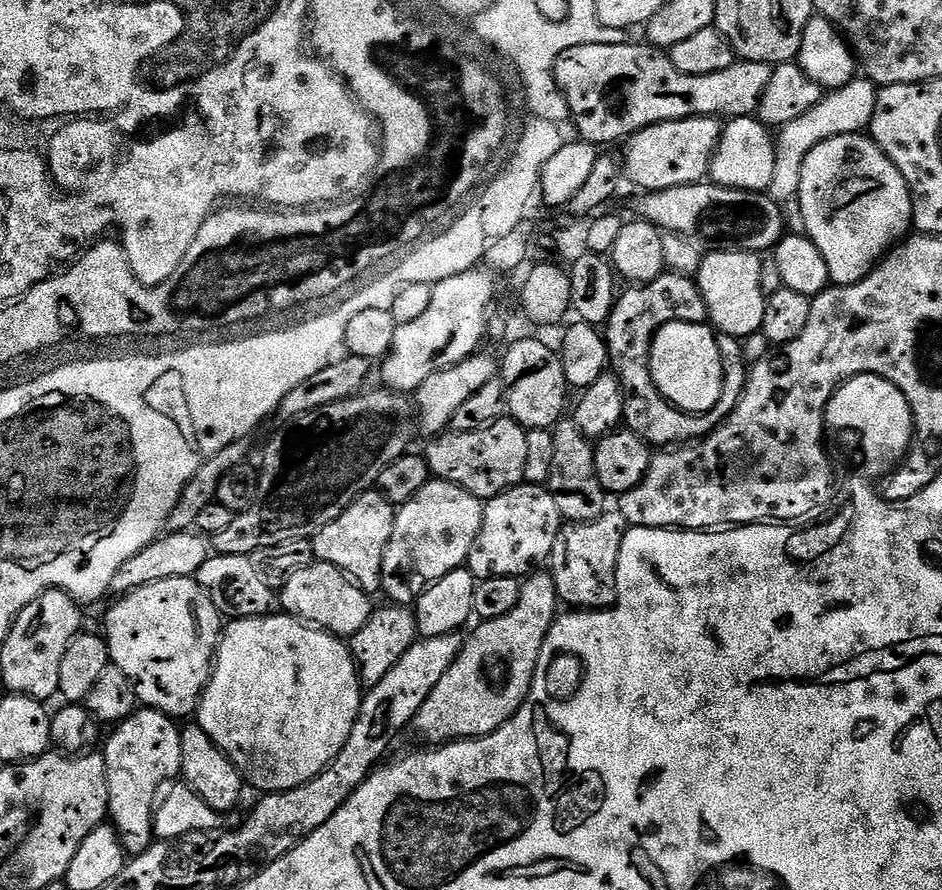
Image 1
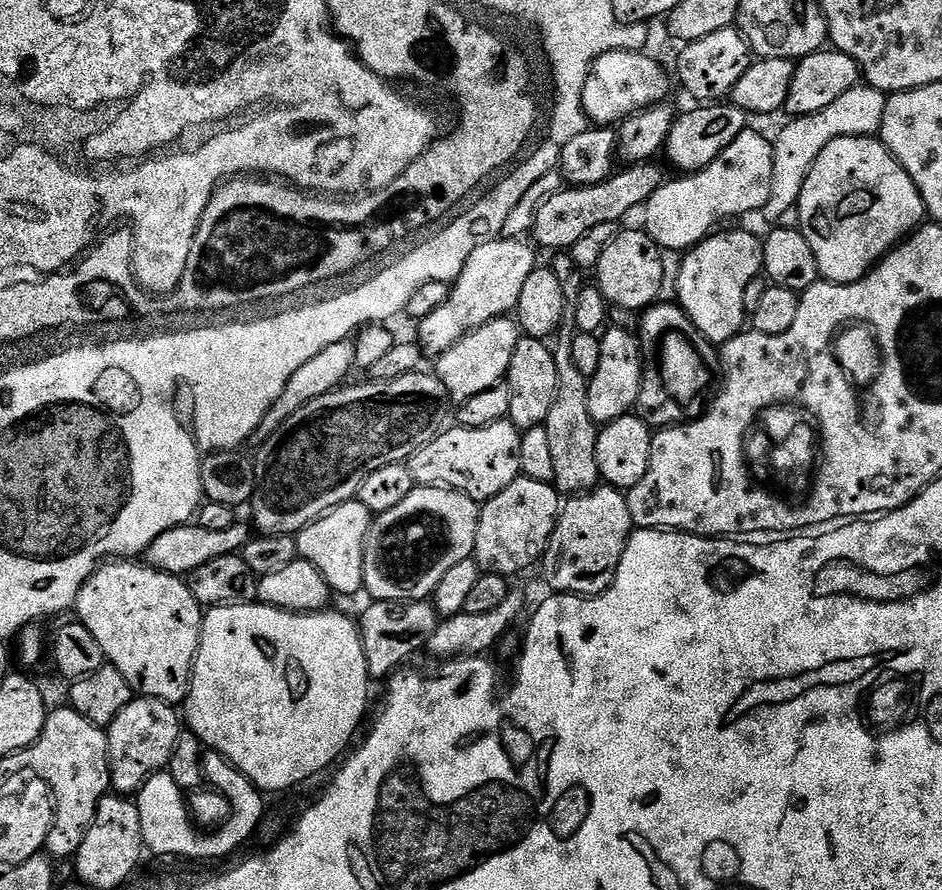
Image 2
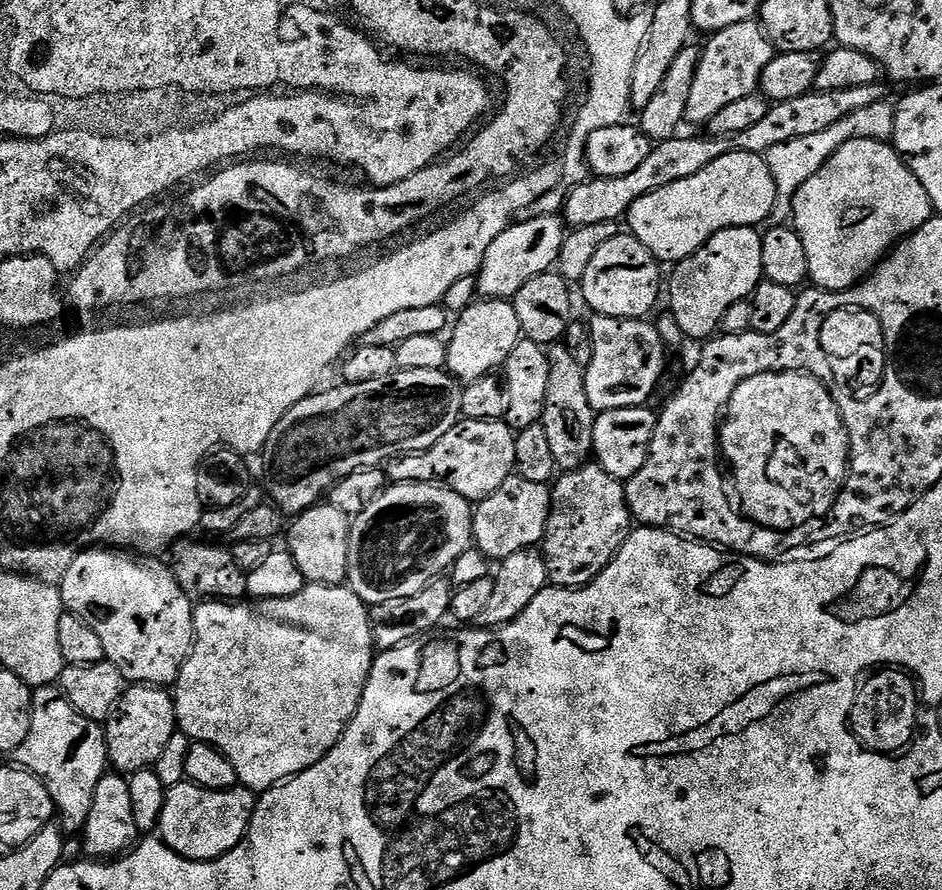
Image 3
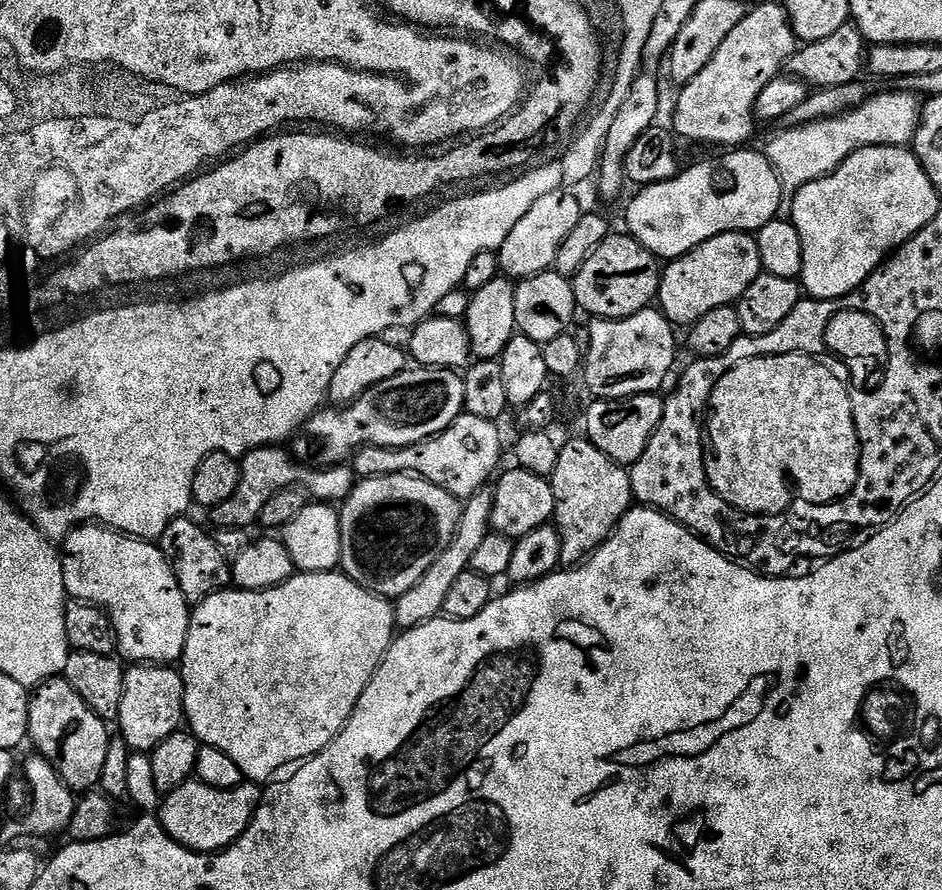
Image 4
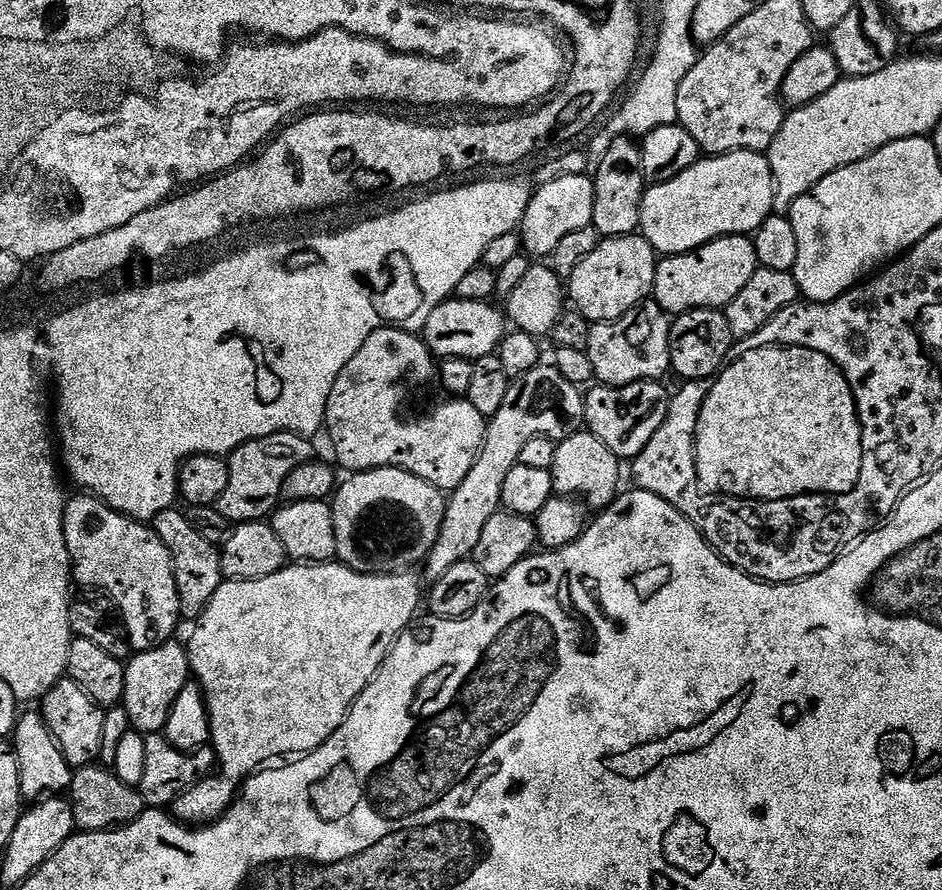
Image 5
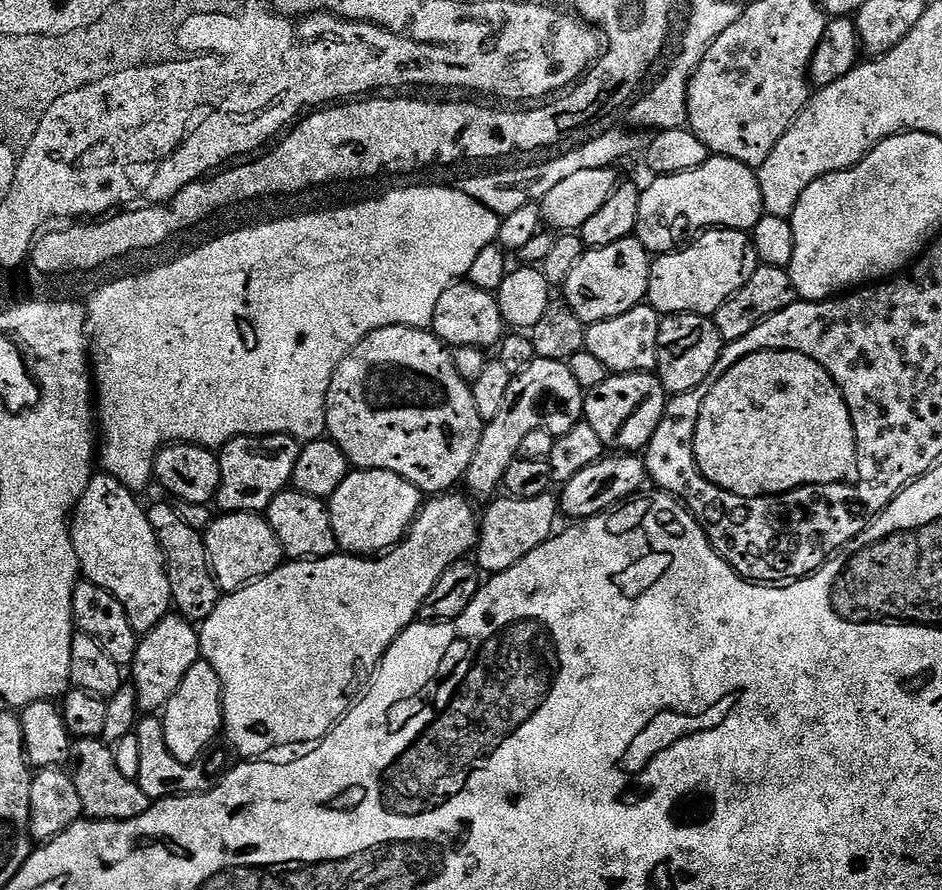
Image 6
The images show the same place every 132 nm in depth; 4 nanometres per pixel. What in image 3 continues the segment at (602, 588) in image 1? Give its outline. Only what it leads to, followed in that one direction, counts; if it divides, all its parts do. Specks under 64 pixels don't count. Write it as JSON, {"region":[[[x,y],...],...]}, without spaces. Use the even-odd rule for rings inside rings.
{"region":[[[589,462],[582,468],[576,468],[573,472],[563,473],[551,485],[552,489],[552,509],[548,515],[548,525],[544,531],[544,539],[542,541],[542,555],[547,564],[548,582],[554,588],[584,588],[590,582],[594,582],[594,578],[598,578],[598,574],[602,574],[602,570],[606,570],[606,566],[610,566],[610,562],[620,553],[620,547],[628,541],[628,535],[634,530],[634,521],[632,512],[628,509],[626,502],[626,494],[624,493],[624,484],[616,480],[610,474],[606,474],[606,470],[602,470],[600,465],[595,462]]]}

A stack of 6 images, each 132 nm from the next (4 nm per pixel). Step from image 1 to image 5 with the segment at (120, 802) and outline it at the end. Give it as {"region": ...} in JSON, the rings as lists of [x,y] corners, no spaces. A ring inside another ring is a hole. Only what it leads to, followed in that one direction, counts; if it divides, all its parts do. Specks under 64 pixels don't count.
{"region":[[[169,642],[160,644],[145,652],[136,652],[124,665],[126,690],[122,706],[132,723],[131,731],[143,737],[154,736],[165,731],[171,707],[178,694],[190,683],[188,650],[183,643]]]}

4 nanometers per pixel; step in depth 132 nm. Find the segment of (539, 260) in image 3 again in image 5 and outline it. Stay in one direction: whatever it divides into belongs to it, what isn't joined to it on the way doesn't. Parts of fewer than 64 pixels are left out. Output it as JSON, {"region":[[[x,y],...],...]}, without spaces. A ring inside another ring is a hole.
{"region":[[[565,174],[556,181],[539,185],[531,193],[518,229],[523,251],[532,258],[551,256],[554,246],[558,246],[566,234],[574,234],[574,230],[589,227],[593,214],[594,183],[587,175]]]}

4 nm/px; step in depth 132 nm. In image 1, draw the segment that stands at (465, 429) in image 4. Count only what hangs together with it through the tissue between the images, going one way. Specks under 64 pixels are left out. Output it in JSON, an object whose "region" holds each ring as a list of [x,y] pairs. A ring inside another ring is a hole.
{"region":[[[505,418],[486,426],[486,430],[474,430],[474,434],[458,434],[449,430],[427,443],[429,473],[437,480],[445,480],[466,490],[482,502],[525,483],[526,429],[517,420]]]}

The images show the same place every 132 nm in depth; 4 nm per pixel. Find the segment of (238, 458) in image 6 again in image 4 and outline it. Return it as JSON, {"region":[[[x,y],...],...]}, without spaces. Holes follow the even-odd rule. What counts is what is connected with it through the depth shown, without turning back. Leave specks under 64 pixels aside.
{"region":[[[280,446],[275,450],[257,450],[249,452],[240,460],[240,482],[234,495],[226,498],[222,506],[211,509],[210,516],[217,529],[243,528],[251,529],[259,521],[266,502],[287,488],[297,487],[305,496],[316,502],[343,502],[354,491],[358,483],[356,471],[347,463],[334,468],[305,466],[292,455],[287,447]]]}

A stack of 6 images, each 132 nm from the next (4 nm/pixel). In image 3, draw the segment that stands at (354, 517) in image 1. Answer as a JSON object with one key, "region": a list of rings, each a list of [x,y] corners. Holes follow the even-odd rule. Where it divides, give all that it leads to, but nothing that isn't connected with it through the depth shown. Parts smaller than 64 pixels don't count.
{"region":[[[321,502],[300,513],[287,525],[286,551],[298,562],[308,584],[340,586],[347,581],[350,566],[350,534],[352,520],[334,505]]]}

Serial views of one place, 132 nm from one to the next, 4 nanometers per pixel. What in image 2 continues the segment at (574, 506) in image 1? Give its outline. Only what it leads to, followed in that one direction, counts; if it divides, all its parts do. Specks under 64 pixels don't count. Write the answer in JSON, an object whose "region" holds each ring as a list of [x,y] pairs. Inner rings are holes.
{"region":[[[565,318],[554,333],[554,341],[551,345],[554,366],[558,370],[558,386],[554,394],[554,402],[550,406],[550,414],[544,419],[542,427],[546,435],[550,437],[550,451],[554,454],[554,478],[552,484],[557,492],[571,498],[592,491],[601,483],[600,471],[598,470],[598,458],[596,457],[596,437],[598,426],[594,418],[590,418],[590,406],[588,405],[588,381],[589,377],[574,366],[574,350],[572,340],[578,335],[577,326],[572,318]]]}

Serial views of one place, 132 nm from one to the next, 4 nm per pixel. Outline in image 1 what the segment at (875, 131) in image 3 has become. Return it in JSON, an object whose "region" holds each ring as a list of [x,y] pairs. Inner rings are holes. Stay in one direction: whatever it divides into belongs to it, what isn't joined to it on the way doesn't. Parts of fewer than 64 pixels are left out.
{"region":[[[854,78],[846,86],[833,88],[822,97],[818,106],[806,110],[802,118],[794,118],[794,122],[786,122],[784,128],[775,133],[776,157],[774,158],[774,178],[770,178],[767,195],[777,204],[787,205],[787,200],[795,201],[802,186],[802,162],[806,162],[806,154],[814,150],[822,142],[839,136],[855,136],[863,133],[874,118],[876,94],[878,88],[867,78]]]}

